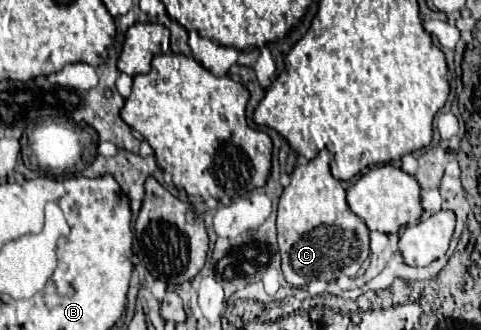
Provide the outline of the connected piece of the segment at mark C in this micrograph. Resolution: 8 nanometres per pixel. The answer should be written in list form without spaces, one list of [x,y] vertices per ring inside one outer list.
[[[323,149],[309,162],[297,164],[291,184],[283,190],[277,208],[277,240],[281,268],[291,286],[303,288],[311,280],[329,282],[343,270],[355,276],[369,256],[369,228],[351,212],[345,200],[345,188],[331,176],[332,154]]]

